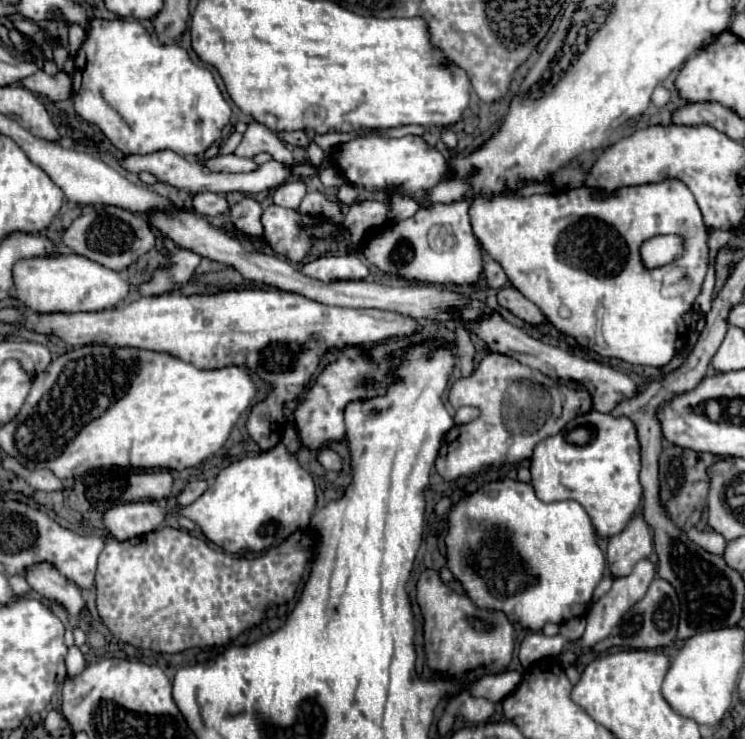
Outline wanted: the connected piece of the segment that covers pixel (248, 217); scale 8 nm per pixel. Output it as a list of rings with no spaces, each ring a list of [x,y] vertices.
[[[243,197],[239,203],[235,203],[229,213],[227,213],[227,219],[229,223],[235,225],[235,229],[239,233],[251,233],[251,235],[259,235],[263,233],[263,227],[261,227],[261,203],[251,199],[251,197]]]

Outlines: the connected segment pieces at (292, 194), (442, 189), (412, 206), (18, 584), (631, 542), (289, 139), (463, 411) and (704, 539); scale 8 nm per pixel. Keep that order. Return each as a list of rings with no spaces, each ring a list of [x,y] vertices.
[[[291,181],[289,187],[277,187],[275,193],[273,193],[273,203],[279,205],[279,207],[289,207],[289,209],[299,209],[299,203],[305,195],[305,183],[297,181],[295,183]]]
[[[441,181],[433,189],[429,189],[429,193],[425,195],[425,201],[429,199],[433,203],[451,203],[455,199],[461,199],[469,191],[471,187],[467,181]]]
[[[399,191],[389,193],[387,205],[389,205],[389,217],[391,217],[391,221],[393,219],[407,219],[407,217],[411,217],[419,209],[419,201],[417,199],[413,199],[409,195],[403,195]]]
[[[9,577],[9,585],[11,585],[11,589],[19,595],[19,597],[25,597],[25,595],[29,595],[31,593],[31,589],[29,589],[29,583],[25,581],[25,577]]]
[[[637,513],[629,525],[607,539],[607,563],[615,577],[629,575],[637,561],[649,557],[653,551],[653,539],[643,513]]]
[[[294,131],[294,132],[276,132],[281,139],[293,146],[301,147],[307,149],[310,142],[305,133],[305,131]]]
[[[461,407],[461,409],[457,409],[455,423],[463,425],[463,423],[469,423],[469,421],[473,421],[477,417],[479,417],[479,409],[477,407]]]
[[[691,529],[689,533],[689,539],[693,541],[693,543],[697,543],[699,547],[703,547],[705,551],[709,551],[709,553],[713,553],[713,555],[723,555],[723,551],[725,551],[725,539],[719,535],[719,533],[715,533],[715,531],[697,531],[697,529]]]

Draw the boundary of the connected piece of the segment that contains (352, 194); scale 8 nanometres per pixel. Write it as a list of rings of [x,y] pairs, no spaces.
[[[343,183],[343,185],[339,187],[339,201],[345,203],[345,205],[351,205],[353,201],[357,201],[357,195],[359,195],[359,191],[357,191],[357,187],[351,185],[351,183]]]

